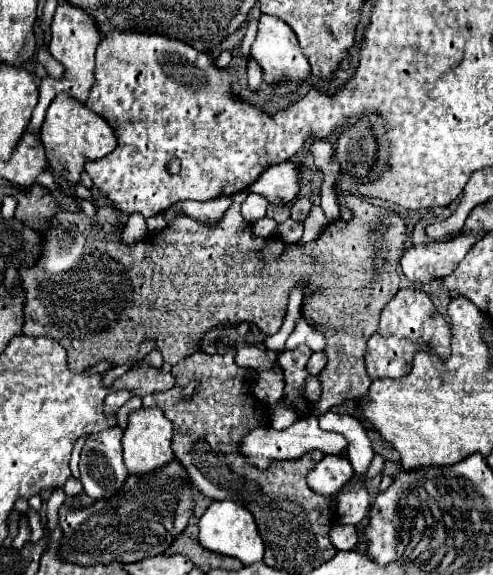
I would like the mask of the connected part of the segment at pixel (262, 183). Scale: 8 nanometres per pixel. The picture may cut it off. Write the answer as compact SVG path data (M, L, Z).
M291 160L275 164L267 168L249 188L247 192L255 192L269 200L273 206L285 206L295 200L299 184L297 184L297 168Z

